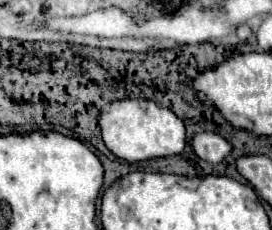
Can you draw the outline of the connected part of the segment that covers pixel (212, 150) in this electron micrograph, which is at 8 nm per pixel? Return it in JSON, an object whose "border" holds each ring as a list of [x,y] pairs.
{"border":[[[195,133],[191,139],[191,147],[197,157],[207,163],[221,163],[223,157],[231,151],[231,145],[219,133]]]}

